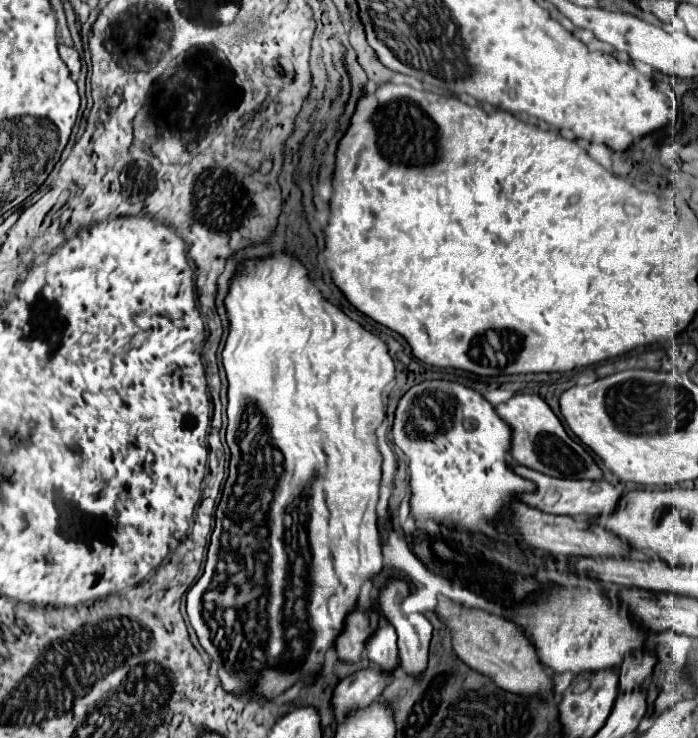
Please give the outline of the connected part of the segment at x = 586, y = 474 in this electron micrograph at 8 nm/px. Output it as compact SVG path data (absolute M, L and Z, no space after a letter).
M517 394L509 402L495 406L497 414L513 428L513 448L511 458L521 466L537 470L547 476L575 478L575 480L601 480L605 478L599 462L583 444L575 442L551 412L551 408L537 394Z

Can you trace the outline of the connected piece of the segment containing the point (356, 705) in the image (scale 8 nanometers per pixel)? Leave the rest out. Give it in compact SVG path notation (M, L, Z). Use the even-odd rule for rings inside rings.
M361 670L341 680L331 698L335 720L345 720L351 712L357 712L361 706L373 704L387 682L389 676L381 672L373 674L369 670Z

